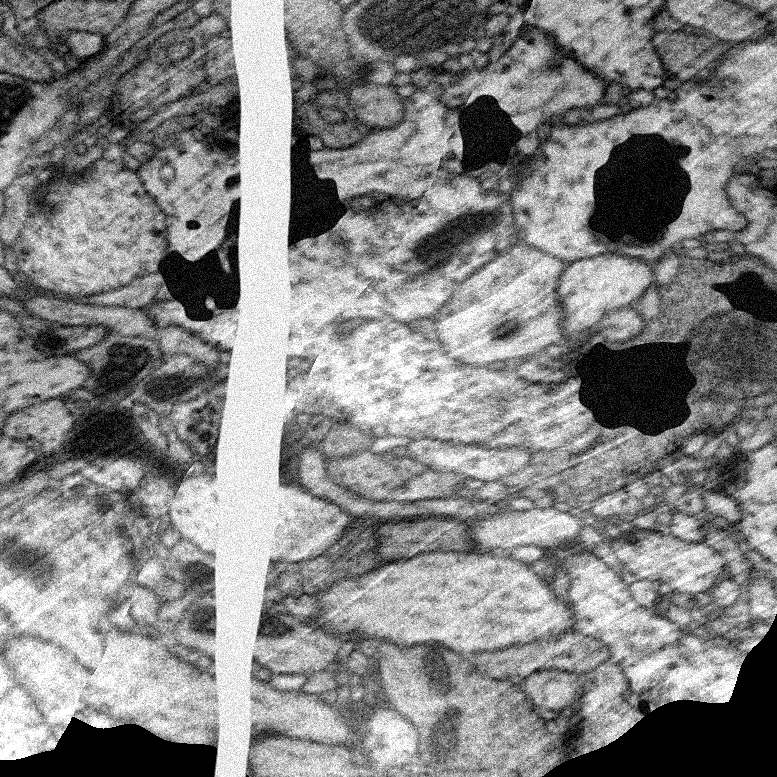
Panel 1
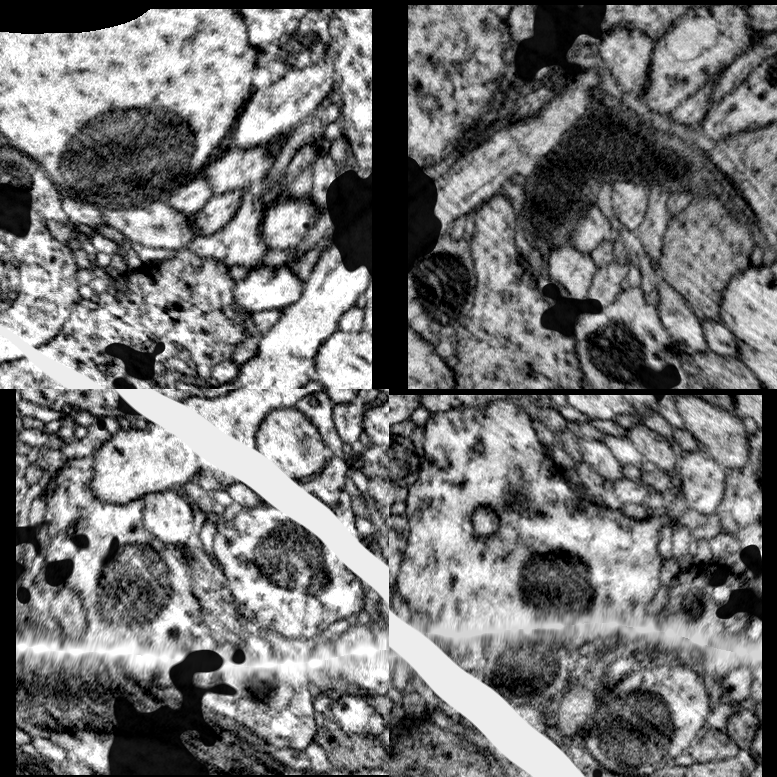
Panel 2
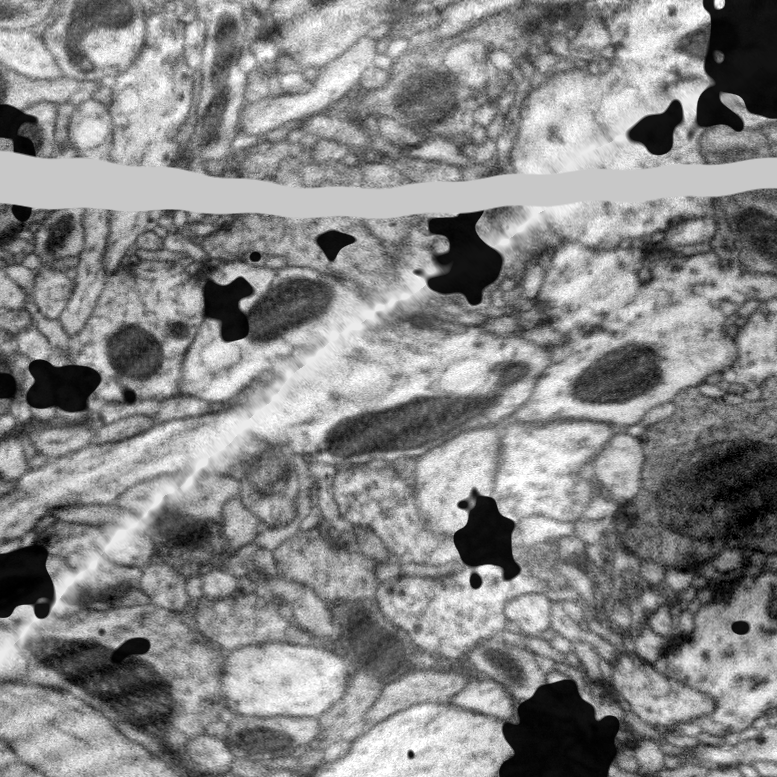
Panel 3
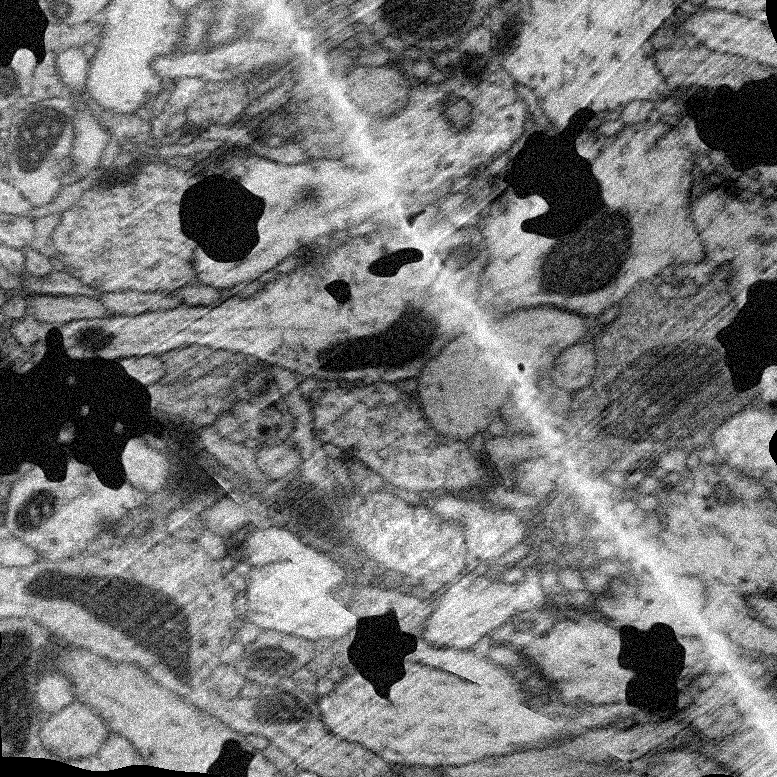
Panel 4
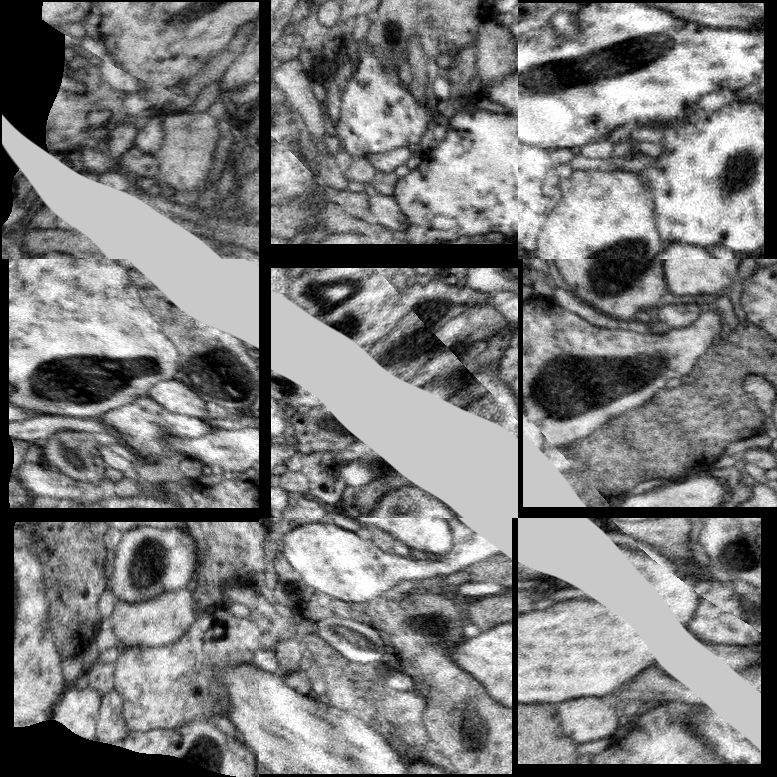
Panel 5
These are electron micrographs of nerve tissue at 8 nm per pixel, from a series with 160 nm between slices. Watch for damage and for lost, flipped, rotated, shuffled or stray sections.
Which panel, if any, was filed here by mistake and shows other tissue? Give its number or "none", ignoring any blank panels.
2

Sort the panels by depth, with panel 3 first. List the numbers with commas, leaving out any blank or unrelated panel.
3, 4, 1, 5

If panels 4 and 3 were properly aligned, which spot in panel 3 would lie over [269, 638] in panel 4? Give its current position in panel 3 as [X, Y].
[268, 721]

